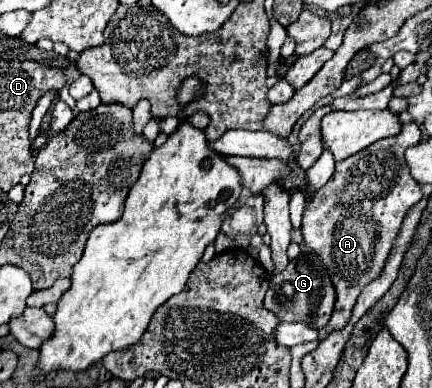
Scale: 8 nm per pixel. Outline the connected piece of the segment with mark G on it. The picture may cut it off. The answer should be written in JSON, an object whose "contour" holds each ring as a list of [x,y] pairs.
{"contour":[[[302,252],[296,260],[288,264],[288,268],[280,274],[272,276],[270,290],[266,292],[264,306],[274,312],[280,320],[286,322],[306,322],[316,330],[322,330],[334,310],[334,286],[330,280],[330,274],[326,272],[326,266],[314,252]]]}

